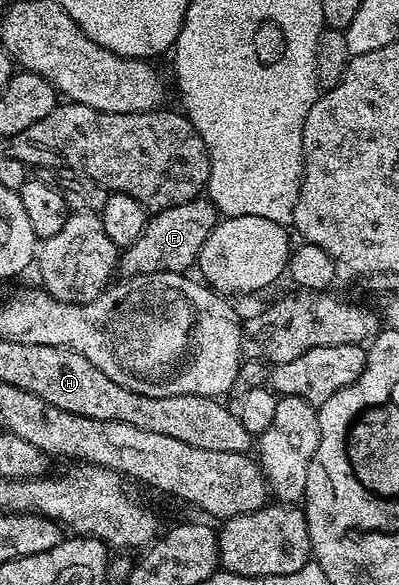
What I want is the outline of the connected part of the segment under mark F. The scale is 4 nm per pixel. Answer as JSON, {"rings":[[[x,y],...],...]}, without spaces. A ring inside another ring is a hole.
{"rings":[[[199,198],[184,206],[172,206],[163,212],[155,212],[147,219],[144,234],[120,256],[120,272],[123,277],[151,276],[157,272],[189,273],[197,265],[198,255],[208,242],[208,234],[218,225],[220,213],[209,199]]]}

